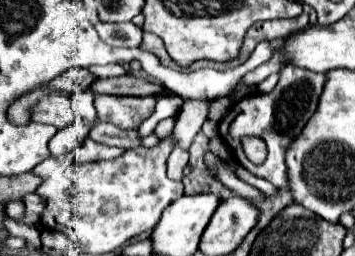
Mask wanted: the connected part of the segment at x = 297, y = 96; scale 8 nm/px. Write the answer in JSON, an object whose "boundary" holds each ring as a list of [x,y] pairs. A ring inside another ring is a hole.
{"boundary":[[[285,66],[281,70],[281,78],[279,78],[273,92],[269,92],[269,94],[251,94],[251,98],[245,96],[243,100],[235,102],[231,106],[231,112],[227,114],[227,118],[223,118],[219,122],[219,134],[229,144],[229,148],[233,150],[237,162],[241,166],[245,166],[253,176],[265,178],[273,186],[289,190],[285,152],[287,152],[287,146],[291,144],[291,140],[295,140],[295,136],[301,134],[301,130],[309,122],[309,118],[315,114],[317,100],[323,92],[323,82],[325,82],[325,74],[315,74],[315,72],[307,72],[307,70],[301,70],[301,68]],[[247,134],[249,136],[261,136],[267,142],[269,154],[267,154],[267,160],[261,166],[255,166],[243,154],[241,136],[247,136]]]}

